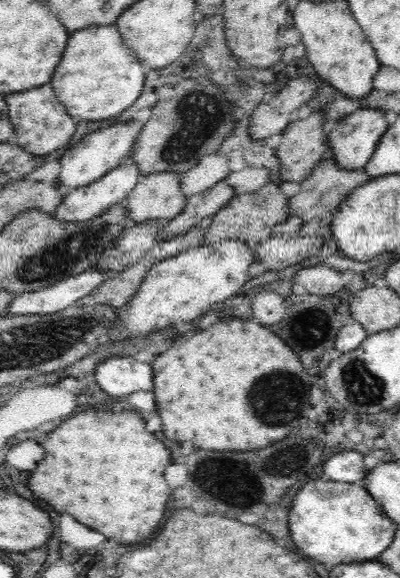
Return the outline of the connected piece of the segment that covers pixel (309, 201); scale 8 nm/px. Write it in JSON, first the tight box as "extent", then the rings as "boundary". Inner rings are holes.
{"extent":[289,151,373,223],"boundary":[[[328,151],[321,163],[317,164],[313,168],[313,172],[301,183],[299,192],[289,198],[289,214],[292,217],[296,217],[300,222],[304,223],[315,217],[321,218],[326,215],[332,215],[352,190],[373,179],[365,173],[365,167],[345,169],[337,164],[334,154]]]}

